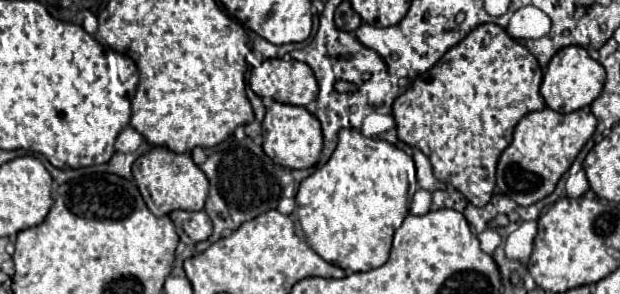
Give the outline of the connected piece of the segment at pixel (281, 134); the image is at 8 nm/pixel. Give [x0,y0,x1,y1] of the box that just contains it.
[262,103,322,169]

